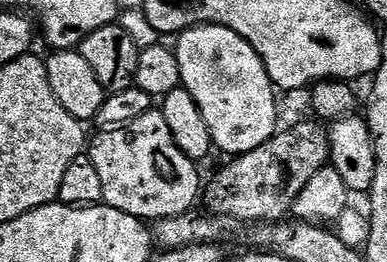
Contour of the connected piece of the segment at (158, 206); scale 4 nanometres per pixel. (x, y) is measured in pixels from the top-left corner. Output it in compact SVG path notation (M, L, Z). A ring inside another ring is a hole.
M160 110L140 114L122 128L108 128L89 141L88 155L100 177L102 199L110 208L132 214L143 222L167 220L183 216L200 200L198 172L195 161L186 157L176 146L168 122Z

